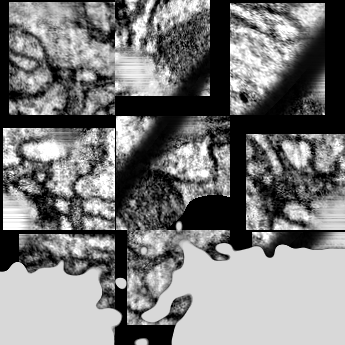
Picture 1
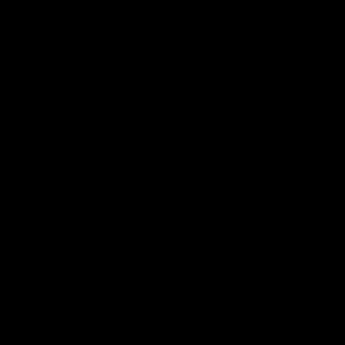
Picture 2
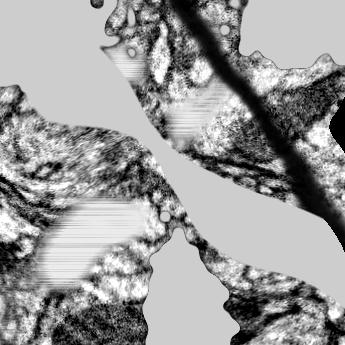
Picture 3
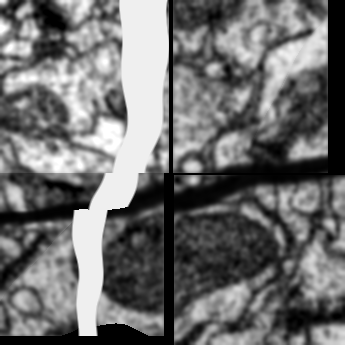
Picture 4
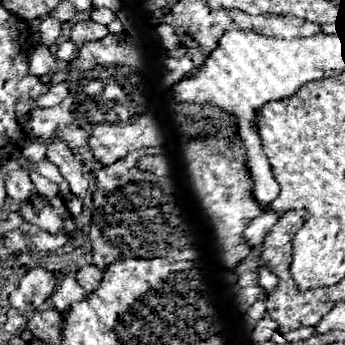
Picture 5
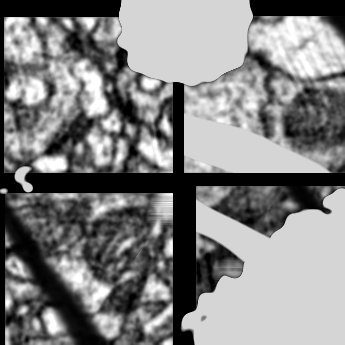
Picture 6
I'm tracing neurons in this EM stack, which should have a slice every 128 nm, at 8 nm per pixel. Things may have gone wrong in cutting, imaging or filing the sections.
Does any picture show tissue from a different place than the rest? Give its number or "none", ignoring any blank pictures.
none

